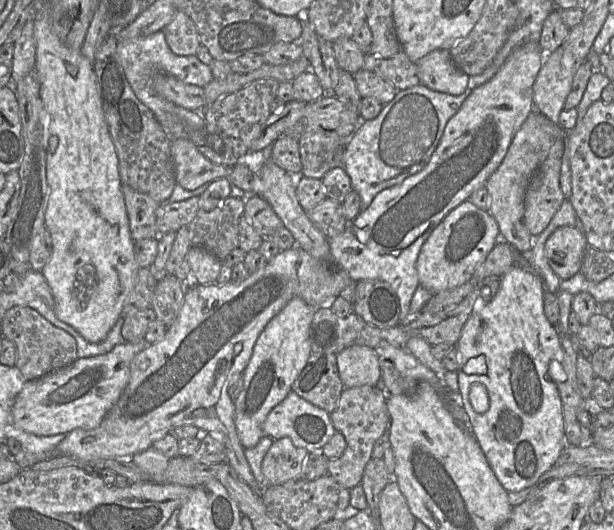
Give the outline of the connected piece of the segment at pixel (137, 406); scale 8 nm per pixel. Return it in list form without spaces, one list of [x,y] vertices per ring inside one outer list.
[[[525,43],[515,48],[508,56],[499,71],[489,81],[474,89],[468,96],[468,98],[463,102],[458,112],[449,119],[445,126],[441,140],[437,148],[433,152],[428,164],[421,171],[407,177],[401,183],[398,183],[379,192],[366,210],[360,212],[353,220],[346,220],[346,229],[343,233],[336,237],[328,239],[331,255],[329,261],[316,259],[302,248],[296,247],[280,251],[270,262],[267,262],[264,267],[251,273],[245,280],[239,283],[230,281],[225,284],[218,284],[215,282],[206,285],[195,284],[194,286],[187,288],[185,291],[183,305],[176,320],[170,327],[167,328],[165,337],[161,341],[146,345],[146,347],[132,360],[130,364],[129,382],[117,403],[108,412],[100,425],[89,430],[74,429],[71,432],[67,433],[65,438],[56,446],[55,452],[52,454],[52,456],[72,456],[82,461],[95,461],[118,457],[131,457],[132,459],[133,455],[148,449],[155,441],[172,432],[174,428],[181,425],[193,425],[196,426],[201,431],[201,433],[209,432],[223,443],[227,457],[226,462],[228,462],[233,467],[236,473],[247,485],[249,485],[252,489],[258,491],[258,482],[256,481],[250,469],[248,461],[245,458],[245,448],[242,446],[237,435],[234,423],[234,400],[232,400],[228,394],[228,387],[231,382],[240,377],[243,374],[246,366],[248,365],[253,352],[253,347],[258,336],[265,328],[265,326],[269,323],[269,321],[275,315],[277,315],[291,299],[298,297],[304,300],[308,305],[314,308],[319,308],[321,306],[325,306],[329,302],[333,302],[348,284],[352,282],[359,282],[365,279],[378,279],[391,284],[399,298],[401,307],[400,323],[402,323],[402,321],[405,320],[409,315],[412,297],[417,287],[420,285],[416,269],[416,262],[418,260],[418,256],[423,244],[425,243],[431,232],[439,225],[439,223],[451,210],[456,208],[462,202],[469,200],[474,191],[486,186],[486,182],[490,175],[496,171],[496,169],[503,161],[513,140],[513,137],[520,129],[524,121],[527,119],[528,115],[535,109],[533,102],[533,84],[538,72],[540,71],[540,68],[543,65],[544,57],[545,54],[539,48],[537,43]]]

